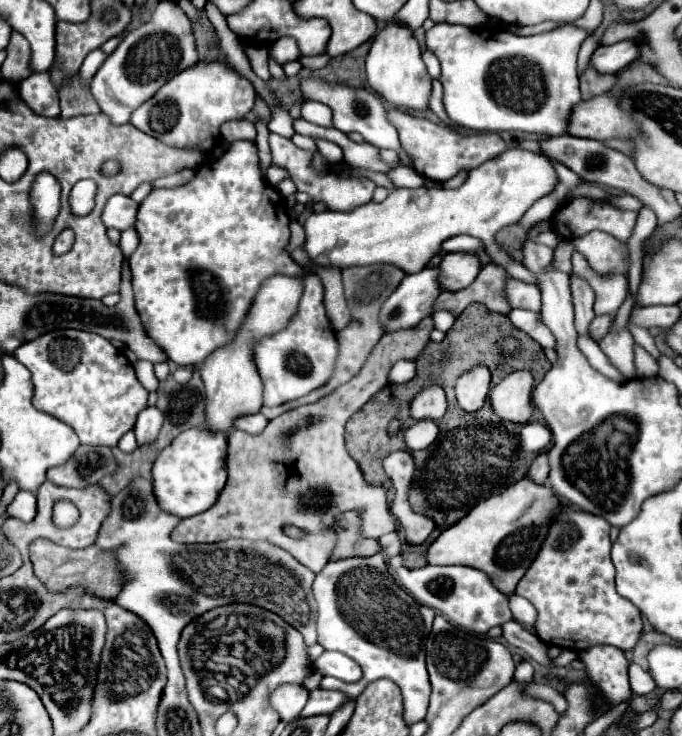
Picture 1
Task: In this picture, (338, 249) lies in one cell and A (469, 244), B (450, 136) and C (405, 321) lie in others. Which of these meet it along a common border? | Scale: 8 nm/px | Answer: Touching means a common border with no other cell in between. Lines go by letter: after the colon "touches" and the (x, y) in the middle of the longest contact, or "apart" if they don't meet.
A: touches (459, 235)
B: touches (488, 160)
C: touches (419, 271)

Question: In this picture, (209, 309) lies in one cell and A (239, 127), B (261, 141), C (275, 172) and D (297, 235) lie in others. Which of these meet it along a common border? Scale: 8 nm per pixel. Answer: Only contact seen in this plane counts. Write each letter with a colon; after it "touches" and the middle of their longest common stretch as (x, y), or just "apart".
A: touches (240, 139)
B: touches (258, 157)
C: touches (268, 180)
D: touches (289, 238)

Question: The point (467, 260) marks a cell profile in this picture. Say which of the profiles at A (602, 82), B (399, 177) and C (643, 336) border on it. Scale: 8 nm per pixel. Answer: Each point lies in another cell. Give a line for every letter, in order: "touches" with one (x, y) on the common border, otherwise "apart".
A: apart
B: apart
C: apart

